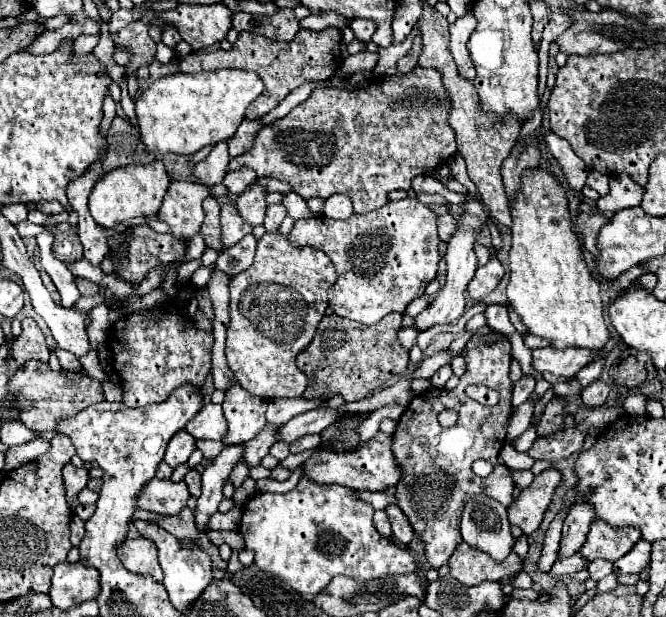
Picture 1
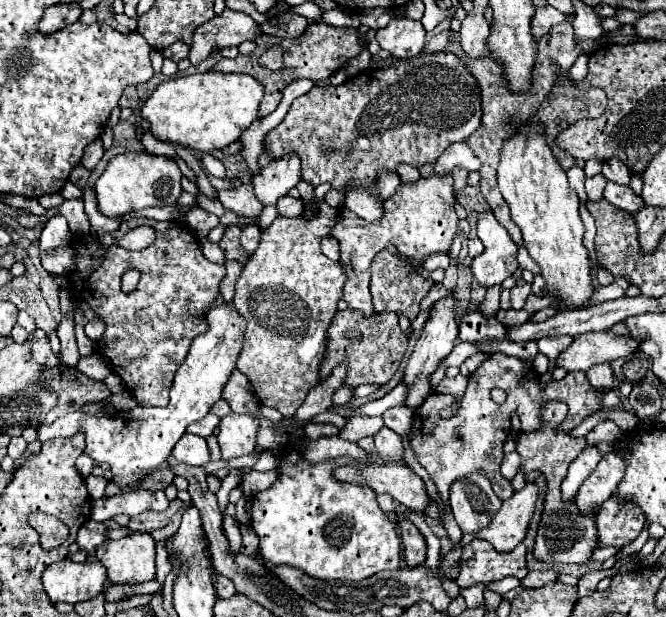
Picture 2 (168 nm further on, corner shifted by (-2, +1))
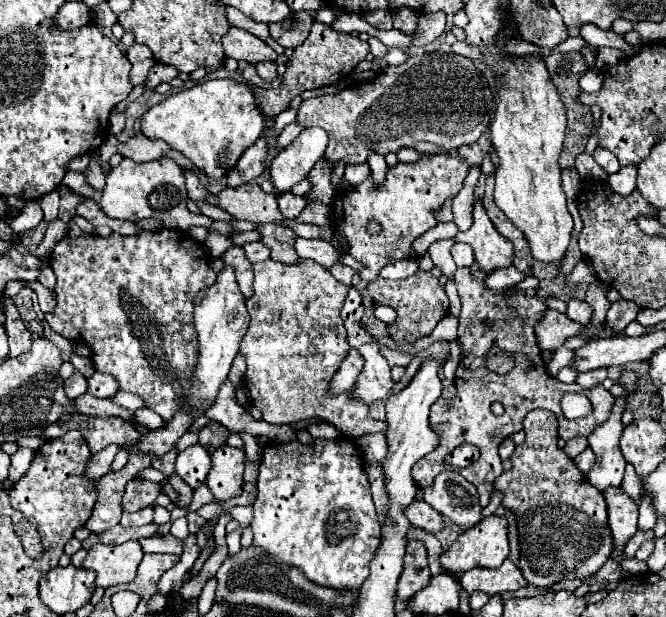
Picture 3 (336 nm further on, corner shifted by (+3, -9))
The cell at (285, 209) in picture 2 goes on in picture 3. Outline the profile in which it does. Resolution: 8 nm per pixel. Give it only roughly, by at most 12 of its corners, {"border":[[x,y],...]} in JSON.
{"border":[[286,192],[278,198],[284,218],[296,218],[308,200]]}

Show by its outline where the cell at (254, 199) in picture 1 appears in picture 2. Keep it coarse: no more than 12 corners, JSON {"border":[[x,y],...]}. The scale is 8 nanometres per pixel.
{"border":[[299,156],[269,162],[251,178],[263,206],[301,182]]}

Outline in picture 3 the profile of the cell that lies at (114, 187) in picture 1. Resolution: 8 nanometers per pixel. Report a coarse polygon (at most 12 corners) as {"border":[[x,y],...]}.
{"border":[[168,156],[110,168],[102,212],[166,228],[204,226],[220,258],[236,244],[186,208],[184,170]]}

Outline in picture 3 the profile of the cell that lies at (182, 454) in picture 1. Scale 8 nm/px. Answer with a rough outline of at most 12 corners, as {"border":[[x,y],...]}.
{"border":[[204,446],[178,452],[176,472],[192,490],[206,482],[212,460]]}

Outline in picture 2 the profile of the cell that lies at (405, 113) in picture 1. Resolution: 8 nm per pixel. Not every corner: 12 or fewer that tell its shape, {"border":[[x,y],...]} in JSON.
{"border":[[451,52],[293,100],[263,140],[301,180],[377,194],[481,124]]}

